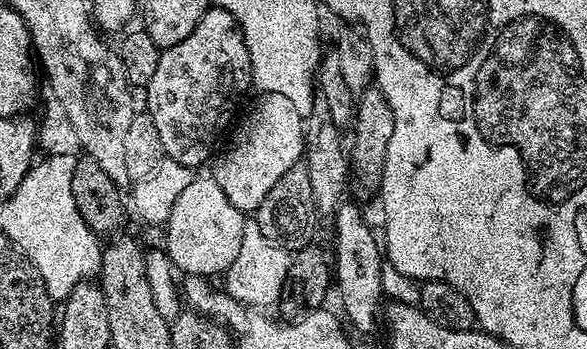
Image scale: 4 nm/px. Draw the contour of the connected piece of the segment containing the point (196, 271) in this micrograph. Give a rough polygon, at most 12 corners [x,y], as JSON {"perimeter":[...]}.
{"perimeter":[[211,176],[189,178],[163,226],[185,276],[224,275],[247,218]]}

